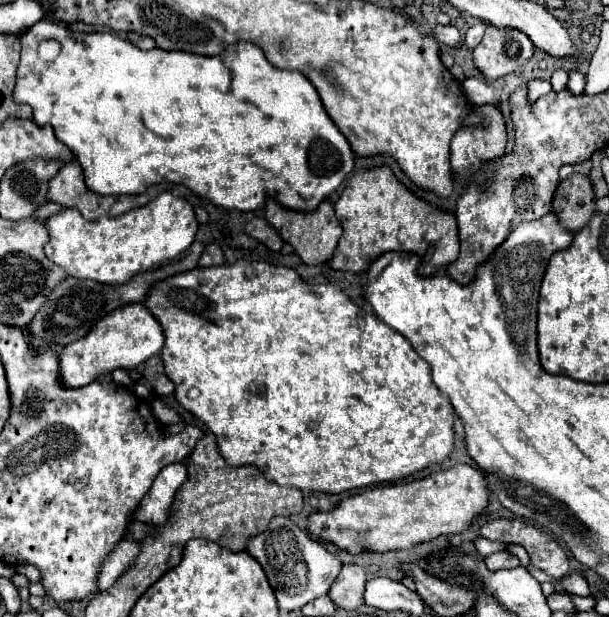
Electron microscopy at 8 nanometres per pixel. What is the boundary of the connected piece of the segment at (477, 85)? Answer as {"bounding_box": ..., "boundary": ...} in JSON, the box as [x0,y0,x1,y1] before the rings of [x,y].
{"bounding_box":[462,78,498,106],"boundary":[[[466,78],[462,82],[462,90],[466,92],[466,100],[470,104],[494,104],[498,106],[498,94],[492,86],[488,86],[484,80],[476,80],[476,78]]]}

